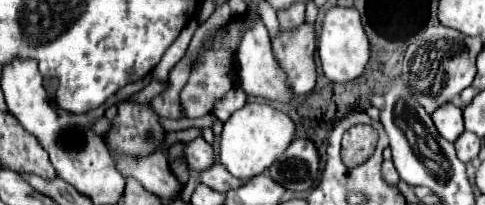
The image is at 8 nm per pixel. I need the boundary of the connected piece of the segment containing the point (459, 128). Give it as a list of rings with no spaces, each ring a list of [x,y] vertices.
[[[446,102],[440,106],[434,114],[432,120],[440,132],[442,138],[448,142],[454,142],[462,132],[464,132],[464,122],[462,122],[462,108],[454,102]]]

